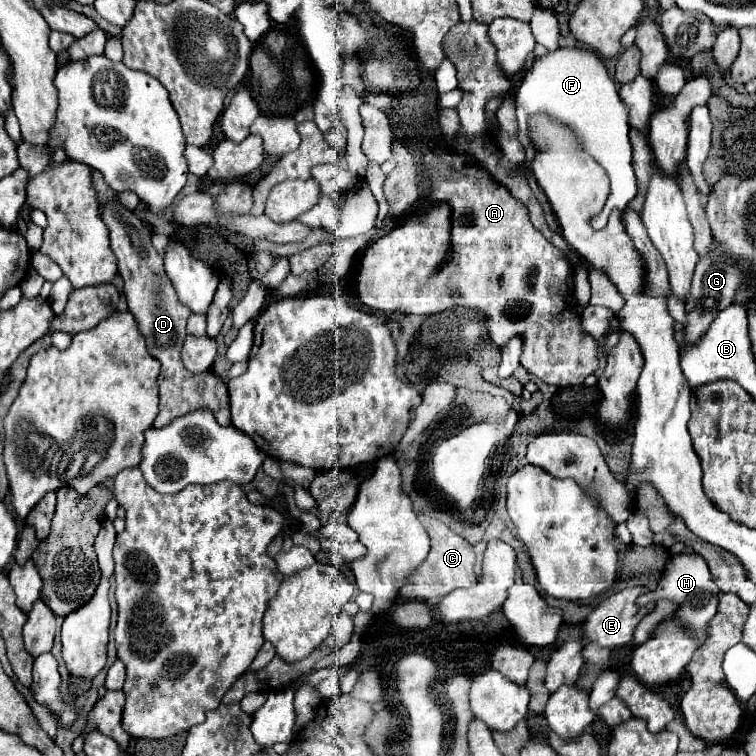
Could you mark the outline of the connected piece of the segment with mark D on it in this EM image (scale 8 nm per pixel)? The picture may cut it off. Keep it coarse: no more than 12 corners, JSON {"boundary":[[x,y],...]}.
{"boundary":[[91,169],[129,311],[161,361],[153,427],[207,407],[231,425],[227,385],[185,373],[191,311],[151,231]]}

